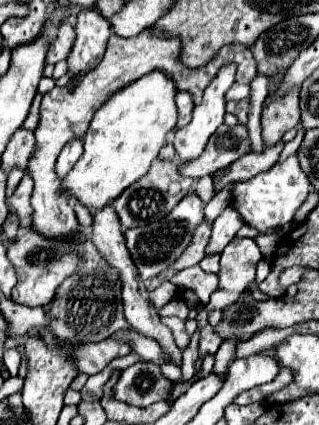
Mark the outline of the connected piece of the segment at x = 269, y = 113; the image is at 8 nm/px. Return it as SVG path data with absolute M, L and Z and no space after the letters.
M290 90L290 94L270 100L262 112L262 138L266 146L276 146L282 136L300 124L300 108L298 108L298 90Z

